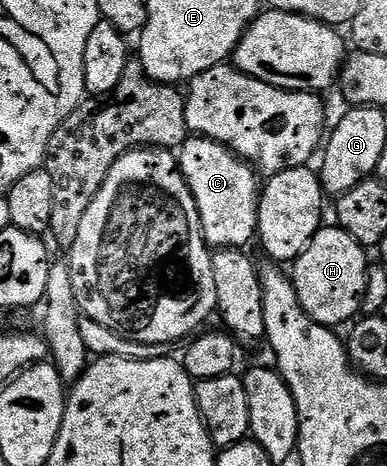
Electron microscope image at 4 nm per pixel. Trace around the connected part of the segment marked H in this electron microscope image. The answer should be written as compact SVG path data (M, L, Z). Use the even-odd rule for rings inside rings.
M325 225L312 237L312 243L291 267L290 277L307 314L318 324L340 328L343 322L351 323L361 313L360 301L364 298L370 259L354 236L341 230L339 225L331 225Z

